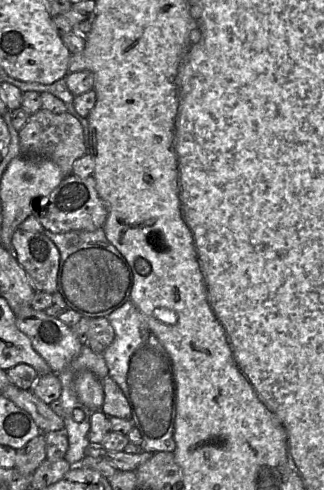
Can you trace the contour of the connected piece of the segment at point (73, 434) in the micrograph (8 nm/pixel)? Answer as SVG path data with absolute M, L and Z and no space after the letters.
M77 407L71 408L71 415L65 414L64 430L68 438L68 450L64 459L67 460L72 466L78 465L79 462L86 456L86 450L91 445L88 433L90 429L90 417L92 412L84 415L82 421L76 421L73 417L73 412Z

